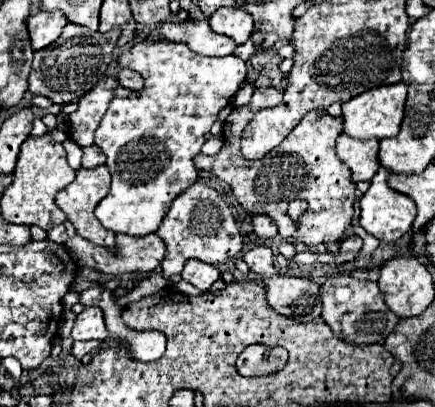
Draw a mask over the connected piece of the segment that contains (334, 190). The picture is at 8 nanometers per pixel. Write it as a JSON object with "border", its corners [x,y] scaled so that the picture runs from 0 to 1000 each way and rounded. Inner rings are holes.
{"border":[[[598,214],[584,224],[584,238],[575,258],[538,263],[538,273],[524,283],[510,337],[515,361],[501,381],[474,386],[455,381],[446,391],[455,415],[487,420],[501,440],[520,445],[552,504],[575,523],[611,523],[621,528],[639,553],[639,577],[662,587],[676,582],[680,592],[726,607],[726,602],[782,602],[791,587],[791,572],[809,558],[809,528],[814,528],[814,469],[818,450],[809,445],[809,420],[777,391],[768,351],[772,337],[786,327],[786,287],[763,287],[754,278],[713,273],[667,327],[662,337],[630,361],[607,391],[575,396],[561,391],[552,376],[552,332],[570,297],[584,287],[589,273],[611,263],[634,263],[648,253],[648,229],[630,214]],[[676,489],[708,494],[708,518],[690,533],[690,548],[671,548],[657,514],[662,499]]]}

